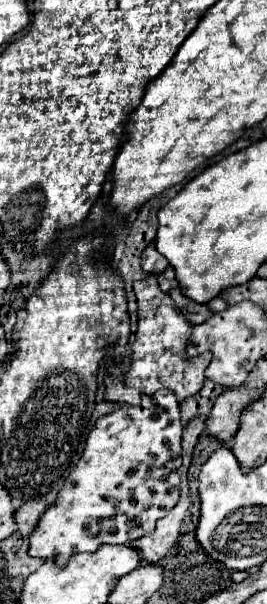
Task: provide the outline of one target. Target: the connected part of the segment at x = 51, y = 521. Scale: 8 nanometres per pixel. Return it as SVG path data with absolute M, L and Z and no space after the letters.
M160 390L150 398L144 398L138 406L120 406L98 418L86 438L78 464L64 482L64 488L32 530L28 538L28 554L42 560L54 558L54 562L64 568L72 554L96 552L100 544L128 544L130 540L152 534L156 522L176 506L180 496L180 438L180 402L168 390Z

